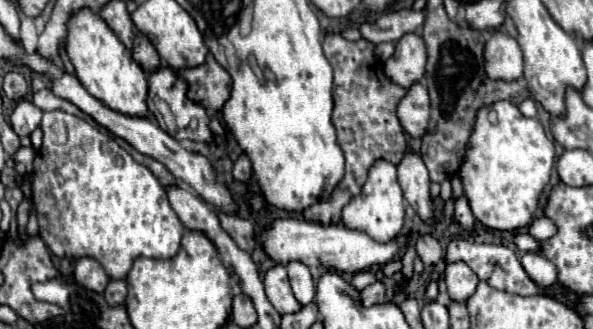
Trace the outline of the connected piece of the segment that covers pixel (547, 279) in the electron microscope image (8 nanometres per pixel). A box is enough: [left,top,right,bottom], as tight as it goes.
[520,252,558,286]

